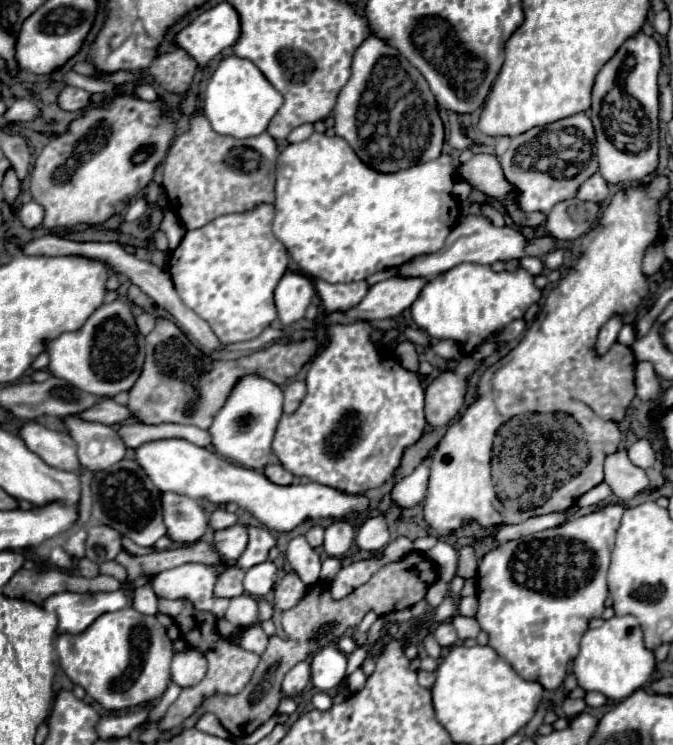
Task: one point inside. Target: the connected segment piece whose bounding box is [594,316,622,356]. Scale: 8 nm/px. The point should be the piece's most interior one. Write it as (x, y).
(607, 336)

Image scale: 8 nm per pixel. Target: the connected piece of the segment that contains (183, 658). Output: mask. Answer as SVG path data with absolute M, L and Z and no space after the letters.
M196 650L178 652L172 658L172 668L170 668L172 682L178 684L180 688L188 688L188 686L198 684L206 676L206 670L208 670L208 662Z

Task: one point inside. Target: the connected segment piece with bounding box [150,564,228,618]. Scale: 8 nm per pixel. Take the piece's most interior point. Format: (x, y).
(193, 581)

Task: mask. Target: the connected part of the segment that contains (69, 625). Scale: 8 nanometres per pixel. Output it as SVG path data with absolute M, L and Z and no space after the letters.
M126 590L116 592L98 592L98 594L74 594L62 592L52 594L42 602L44 610L50 610L58 616L56 634L80 634L84 632L98 616L106 612L116 612L130 604Z

